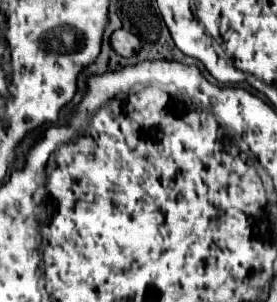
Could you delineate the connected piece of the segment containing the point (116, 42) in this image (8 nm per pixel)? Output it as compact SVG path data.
M121 28L121 30L113 32L111 46L113 46L113 50L117 54L121 54L125 58L131 58L135 52L141 50L141 40L135 34L131 34L131 32L127 32L127 30Z

